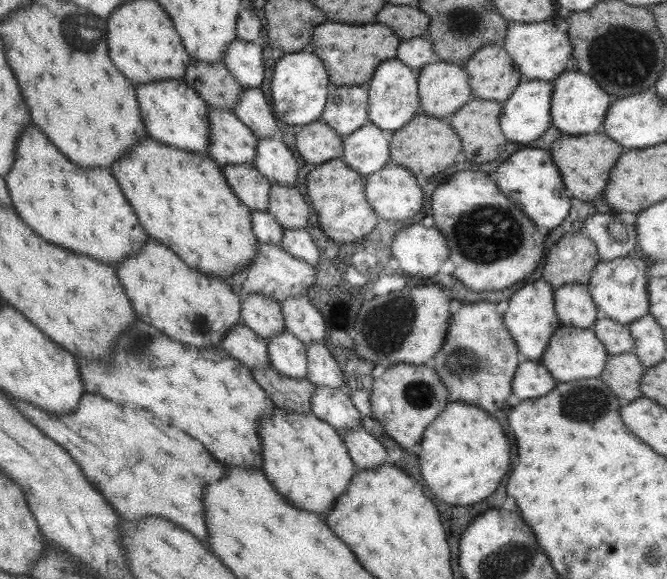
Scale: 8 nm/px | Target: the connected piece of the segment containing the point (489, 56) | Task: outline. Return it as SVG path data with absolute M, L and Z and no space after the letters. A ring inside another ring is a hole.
M491 44L476 50L462 65L467 71L467 83L471 89L471 97L503 103L519 84L519 69L515 68L509 53L502 48L501 44Z

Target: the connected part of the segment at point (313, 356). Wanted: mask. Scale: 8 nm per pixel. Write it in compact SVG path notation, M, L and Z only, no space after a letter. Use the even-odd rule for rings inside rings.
M323 342L307 345L305 359L307 372L304 378L312 385L343 389L343 373Z

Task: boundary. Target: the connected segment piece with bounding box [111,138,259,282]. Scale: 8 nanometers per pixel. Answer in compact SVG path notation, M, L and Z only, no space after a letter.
M145 138L121 160L111 164L111 174L123 190L123 196L127 198L129 206L135 210L143 230L153 240L163 242L163 246L173 250L173 254L179 254L177 258L193 270L199 270L199 274L229 282L230 278L243 271L244 266L255 256L255 246L259 242L251 230L251 213L233 194L221 168L211 158L163 146L151 138Z

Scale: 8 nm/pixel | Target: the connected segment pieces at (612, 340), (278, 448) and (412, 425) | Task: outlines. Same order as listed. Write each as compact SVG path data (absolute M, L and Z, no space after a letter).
M608 318L596 319L593 323L594 335L599 339L608 354L616 355L632 352L634 341L626 325Z
M274 407L269 414L263 414L259 418L257 435L263 448L263 474L273 484L273 488L283 494L287 502L291 502L291 506L311 510L313 514L325 514L327 510L331 510L331 506L335 506L335 498L339 498L339 494L347 488L355 470L341 436L329 424L319 420L311 412L297 414Z
M397 363L385 367L384 372L372 382L369 396L372 417L395 444L411 451L417 449L423 430L433 422L433 418L443 410L447 402L447 390L439 382L430 363L425 365Z

